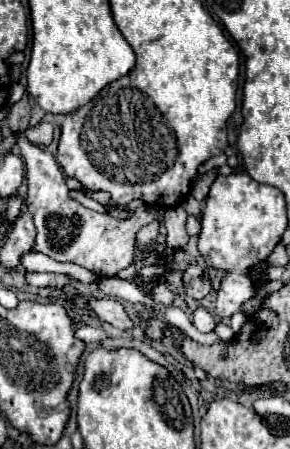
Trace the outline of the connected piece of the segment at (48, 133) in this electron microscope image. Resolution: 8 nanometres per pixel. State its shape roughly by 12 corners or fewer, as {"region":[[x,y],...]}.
{"region":[[40,122],[26,130],[26,138],[38,146],[50,146],[54,126]]}

